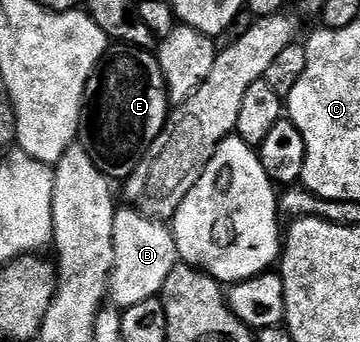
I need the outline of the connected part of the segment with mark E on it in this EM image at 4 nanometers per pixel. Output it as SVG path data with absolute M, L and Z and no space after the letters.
M113 45L89 78L79 135L82 140L85 138L83 143L93 156L93 164L109 180L124 181L137 168L155 137L159 137L170 114L169 89L156 54L130 45Z

